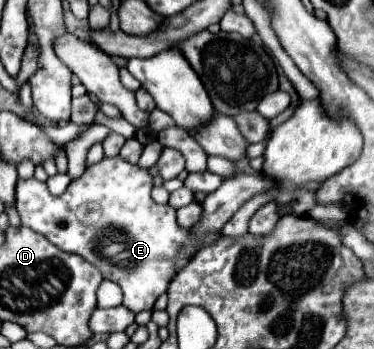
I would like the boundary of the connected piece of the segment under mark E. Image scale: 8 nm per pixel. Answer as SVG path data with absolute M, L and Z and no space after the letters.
M120 156L105 158L87 167L81 179L73 181L61 197L53 197L47 185L37 179L17 181L17 213L21 223L35 233L43 235L49 243L65 253L81 255L93 263L109 281L115 281L123 289L123 305L133 313L153 309L157 297L167 291L173 277L173 261L187 241L187 229L175 221L175 209L169 205L157 205L151 199L151 175L149 171L123 161Z

